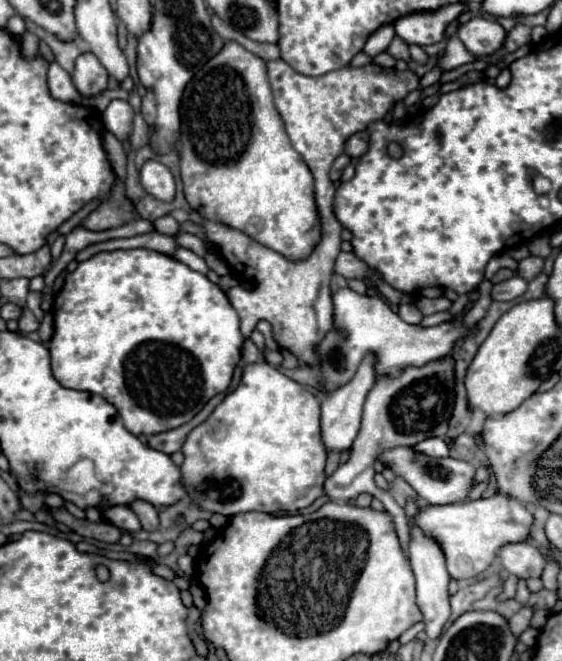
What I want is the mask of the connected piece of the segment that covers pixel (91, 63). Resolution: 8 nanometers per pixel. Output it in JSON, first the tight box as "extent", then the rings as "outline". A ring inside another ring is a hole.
{"extent":[72,52,108,98],"outline":[[[84,52],[76,58],[72,80],[84,98],[96,98],[108,88],[108,72],[92,52]]]}

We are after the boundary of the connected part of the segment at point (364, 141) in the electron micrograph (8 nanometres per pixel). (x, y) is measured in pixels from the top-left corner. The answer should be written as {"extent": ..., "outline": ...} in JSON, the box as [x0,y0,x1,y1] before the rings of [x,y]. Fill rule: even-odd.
{"extent":[344,132,368,158],"outline":[[[356,132],[346,140],[344,154],[350,156],[350,158],[358,158],[366,152],[366,148],[368,148],[368,134],[366,132]]]}

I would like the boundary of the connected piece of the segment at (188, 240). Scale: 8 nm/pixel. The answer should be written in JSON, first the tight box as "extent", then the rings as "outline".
{"extent":[176,234,208,258],"outline":[[[176,234],[176,242],[178,242],[178,246],[184,246],[184,248],[196,252],[200,258],[204,258],[208,254],[208,248],[204,248],[204,252],[202,252],[202,244],[204,242],[198,236],[188,236],[188,234],[180,236],[180,234]]]}

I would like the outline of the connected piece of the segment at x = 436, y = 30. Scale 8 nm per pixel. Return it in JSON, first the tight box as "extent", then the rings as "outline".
{"extent":[394,2,466,46],"outline":[[[456,2],[432,12],[412,12],[412,14],[400,16],[394,22],[394,28],[396,28],[396,34],[406,44],[418,44],[418,46],[436,44],[442,40],[446,26],[464,10],[466,6],[462,2]]]}

